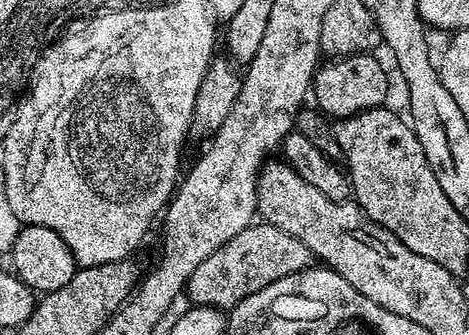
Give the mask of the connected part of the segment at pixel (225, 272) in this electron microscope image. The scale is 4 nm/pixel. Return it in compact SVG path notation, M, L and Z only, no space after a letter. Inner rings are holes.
M254 221L247 229L243 229L243 233L235 233L235 237L227 241L227 245L215 249L215 253L211 253L207 261L199 264L195 273L191 273L187 284L187 296L189 295L190 299L188 302L198 307L232 309L236 303L243 301L243 297L251 297L251 293L259 293L259 289L267 289L267 285L291 273L306 271L307 268L314 266L314 263L315 258L311 249L307 249L307 245L299 241L299 237L293 237L291 233L283 233L283 229L275 229L275 225L270 223Z

